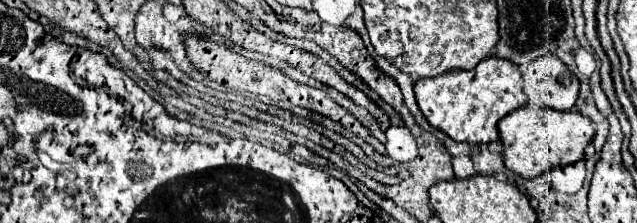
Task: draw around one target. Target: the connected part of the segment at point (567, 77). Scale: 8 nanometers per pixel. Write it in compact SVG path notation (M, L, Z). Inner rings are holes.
M546 54L544 58L530 62L526 68L522 68L522 78L524 78L524 92L528 96L528 106L532 108L548 106L566 112L574 106L578 98L578 78L554 54Z

